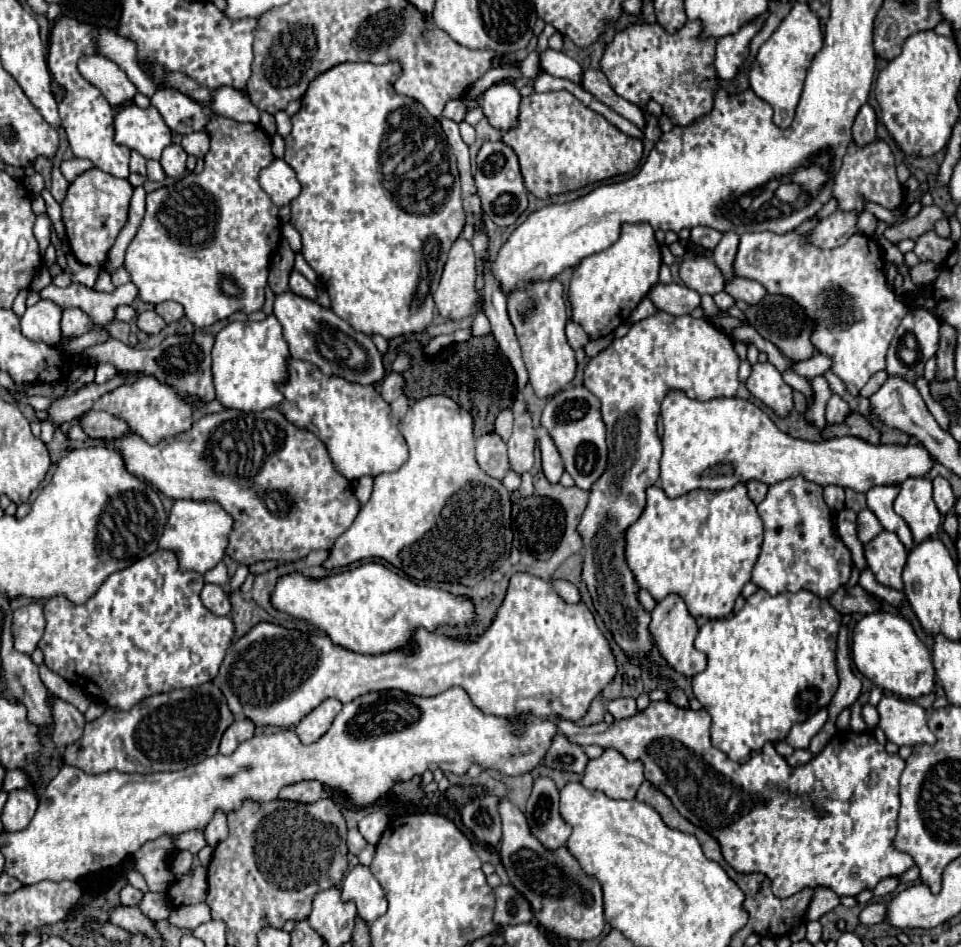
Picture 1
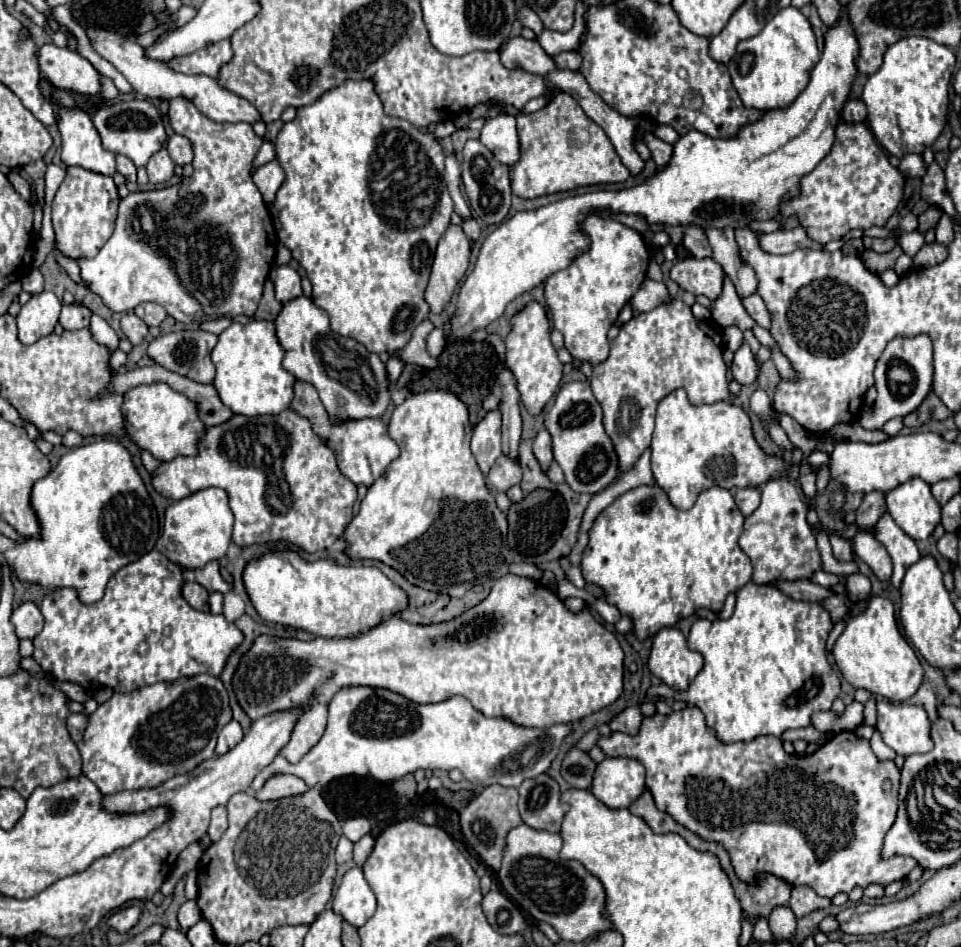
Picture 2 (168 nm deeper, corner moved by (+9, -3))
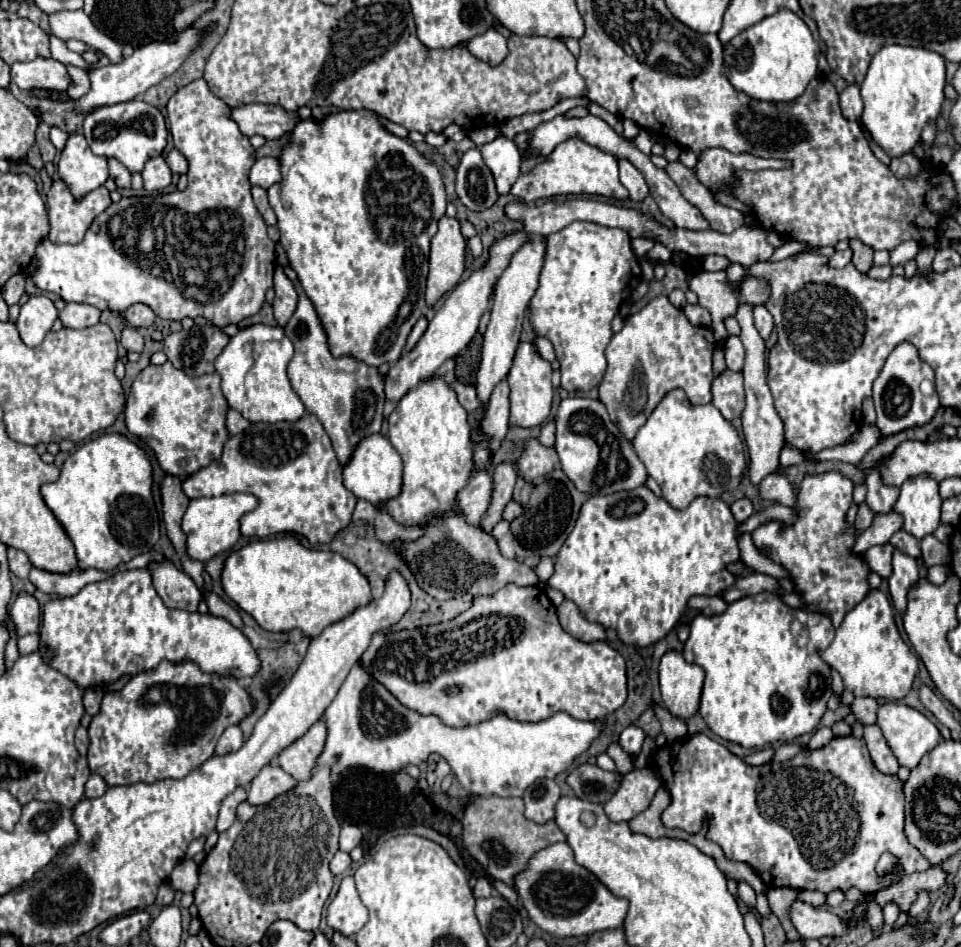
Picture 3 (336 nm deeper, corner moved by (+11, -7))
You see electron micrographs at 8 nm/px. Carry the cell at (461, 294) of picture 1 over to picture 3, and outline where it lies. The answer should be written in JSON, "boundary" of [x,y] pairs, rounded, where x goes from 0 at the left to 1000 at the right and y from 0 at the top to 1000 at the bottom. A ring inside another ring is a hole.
{"boundary":[[[460,228],[456,245],[447,253],[447,287],[443,304],[443,321],[452,323],[464,308],[468,308],[483,287],[485,253],[479,247],[479,232]]]}

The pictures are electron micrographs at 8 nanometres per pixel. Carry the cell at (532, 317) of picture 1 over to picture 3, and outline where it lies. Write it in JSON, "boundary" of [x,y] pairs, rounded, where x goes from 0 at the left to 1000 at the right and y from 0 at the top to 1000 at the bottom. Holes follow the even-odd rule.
{"boundary":[[[541,363],[535,376],[533,391],[529,393],[529,405],[531,405],[531,450],[543,450],[554,452],[568,444],[574,431],[574,389],[572,382],[564,380],[554,363]]]}

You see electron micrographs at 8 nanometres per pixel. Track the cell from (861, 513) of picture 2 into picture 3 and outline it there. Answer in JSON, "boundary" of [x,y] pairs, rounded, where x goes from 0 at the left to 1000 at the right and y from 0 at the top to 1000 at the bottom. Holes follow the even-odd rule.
{"boundary":[[[907,496],[901,503],[901,530],[907,536],[907,541],[926,541],[934,528],[937,517],[932,513],[922,513],[916,505],[916,496]]]}

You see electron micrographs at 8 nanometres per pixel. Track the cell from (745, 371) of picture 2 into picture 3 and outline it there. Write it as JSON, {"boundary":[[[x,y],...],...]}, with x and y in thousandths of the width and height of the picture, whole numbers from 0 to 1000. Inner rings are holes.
{"boundary":[[[758,355],[753,363],[753,374],[755,374],[755,386],[764,393],[772,391],[774,386],[774,365],[768,355]]]}

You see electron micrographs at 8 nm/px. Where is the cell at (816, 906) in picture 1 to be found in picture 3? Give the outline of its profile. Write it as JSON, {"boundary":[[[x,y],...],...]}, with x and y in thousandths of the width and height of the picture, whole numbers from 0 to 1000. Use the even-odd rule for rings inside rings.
{"boundary":[[[835,940],[830,948],[832,948],[835,952],[845,955],[847,959],[851,959],[851,957],[855,957],[855,955],[860,952],[860,944],[857,944],[857,942],[851,942],[851,940]]]}

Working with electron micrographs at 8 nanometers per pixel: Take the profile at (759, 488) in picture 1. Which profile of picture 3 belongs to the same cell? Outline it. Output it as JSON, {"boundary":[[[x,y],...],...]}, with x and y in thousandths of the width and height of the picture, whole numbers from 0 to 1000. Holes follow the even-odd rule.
{"boundary":[[[772,526],[772,528],[766,528],[762,534],[760,534],[764,547],[768,551],[776,551],[783,543],[785,543],[785,536],[783,536],[783,530],[778,526]]]}

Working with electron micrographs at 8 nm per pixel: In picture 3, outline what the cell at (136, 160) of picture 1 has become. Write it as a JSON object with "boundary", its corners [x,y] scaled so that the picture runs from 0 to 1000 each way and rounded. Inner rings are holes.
{"boundary":[[[119,167],[112,169],[112,182],[123,199],[135,199],[135,182],[123,169],[119,169]]]}

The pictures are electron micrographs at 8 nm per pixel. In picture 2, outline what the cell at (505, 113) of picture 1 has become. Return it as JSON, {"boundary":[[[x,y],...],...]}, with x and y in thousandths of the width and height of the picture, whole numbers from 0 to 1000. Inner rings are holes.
{"boundary":[[[516,120],[512,125],[506,125],[499,150],[512,158],[518,171],[533,175],[539,169],[541,154],[539,154],[539,139],[537,139],[537,125],[531,120]]]}

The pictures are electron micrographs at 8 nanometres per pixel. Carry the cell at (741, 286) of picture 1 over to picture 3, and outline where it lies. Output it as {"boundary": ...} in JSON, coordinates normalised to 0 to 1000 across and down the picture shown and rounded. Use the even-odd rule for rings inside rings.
{"boundary":[[[787,323],[787,327],[785,327],[785,344],[791,351],[791,355],[795,359],[799,359],[799,355],[803,353],[803,346],[805,346],[805,338],[803,338],[801,329],[795,323]]]}

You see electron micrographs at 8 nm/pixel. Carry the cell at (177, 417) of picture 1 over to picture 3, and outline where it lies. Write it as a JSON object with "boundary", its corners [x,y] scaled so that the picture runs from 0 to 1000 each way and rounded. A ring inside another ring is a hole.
{"boundary":[[[171,382],[169,386],[158,386],[158,384],[152,386],[142,397],[129,431],[131,450],[135,458],[150,465],[158,473],[171,498],[185,505],[196,505],[204,501],[204,496],[219,492],[223,486],[229,486],[233,467],[239,460],[235,454],[235,441],[233,441],[235,435],[237,435],[237,424],[229,414],[229,395],[221,393],[221,395],[210,395],[200,399],[189,391],[183,391],[177,382]]]}

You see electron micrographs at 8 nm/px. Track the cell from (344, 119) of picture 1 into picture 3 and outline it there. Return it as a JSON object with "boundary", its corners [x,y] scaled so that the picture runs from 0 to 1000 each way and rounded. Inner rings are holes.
{"boundary":[[[352,118],[337,125],[333,131],[325,127],[318,127],[318,129],[314,127],[306,135],[304,150],[296,156],[291,165],[291,173],[293,173],[293,192],[279,199],[279,213],[285,226],[289,228],[291,258],[296,260],[300,277],[304,285],[310,289],[310,296],[335,340],[335,346],[341,357],[341,367],[345,370],[348,378],[364,374],[366,378],[377,380],[383,386],[412,382],[418,376],[418,370],[429,344],[443,327],[441,306],[443,306],[443,291],[445,291],[447,253],[456,243],[456,232],[464,224],[464,203],[462,203],[462,194],[454,175],[447,173],[439,163],[435,163],[425,148],[418,148],[406,141],[404,137],[400,137],[395,131],[395,122],[391,122],[389,118]]]}

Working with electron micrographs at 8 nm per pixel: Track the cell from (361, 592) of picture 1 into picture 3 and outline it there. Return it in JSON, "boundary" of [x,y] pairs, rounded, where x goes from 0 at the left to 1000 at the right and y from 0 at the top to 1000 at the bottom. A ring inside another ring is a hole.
{"boundary":[[[306,566],[264,570],[239,583],[231,600],[231,621],[275,665],[310,663],[323,674],[387,634],[381,608],[366,593],[350,583],[318,579]]]}

